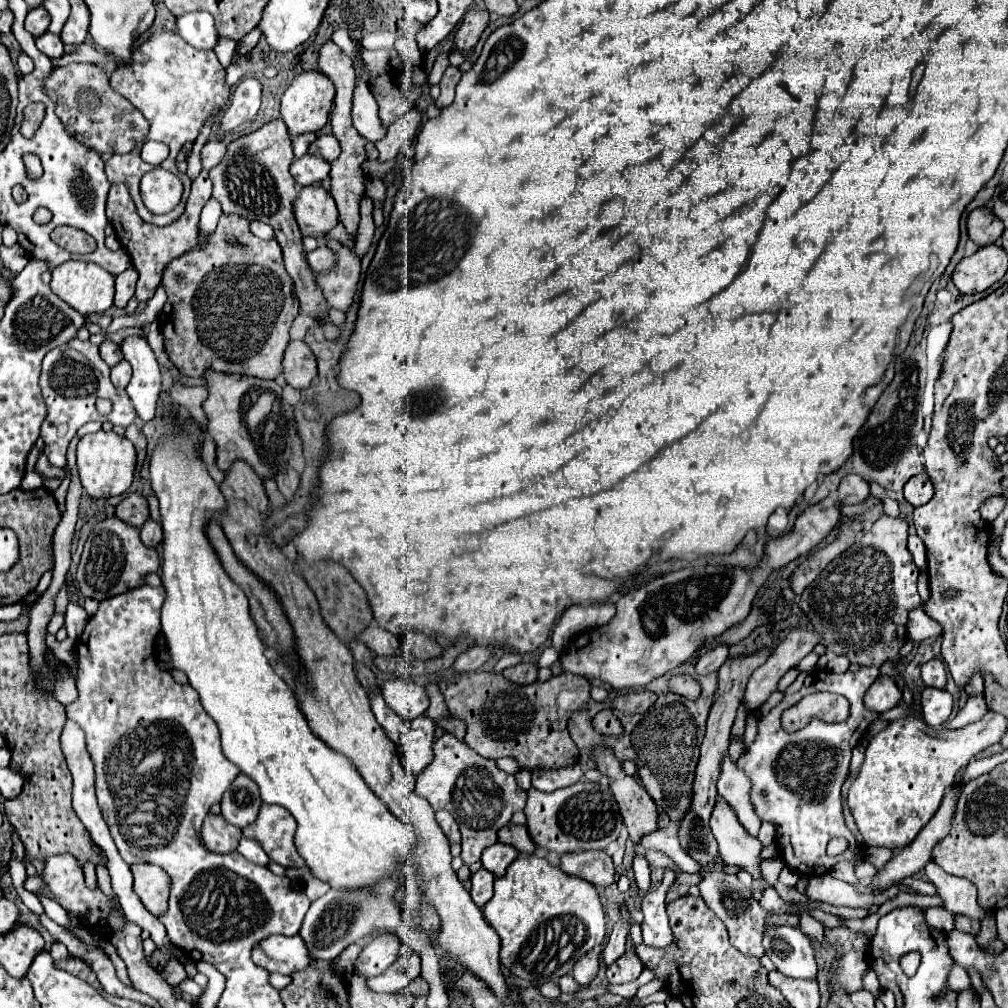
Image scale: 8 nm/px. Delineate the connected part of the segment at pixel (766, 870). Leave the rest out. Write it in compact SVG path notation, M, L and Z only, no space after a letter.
M761 861L761 875L765 881L769 881L771 887L775 887L781 873L781 867L775 867L775 865L777 865L775 861Z

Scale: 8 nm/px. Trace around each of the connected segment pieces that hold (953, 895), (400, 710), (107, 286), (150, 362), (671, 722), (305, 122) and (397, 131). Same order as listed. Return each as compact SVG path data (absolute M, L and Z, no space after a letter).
M933 861L925 865L925 875L927 879L937 887L937 895L943 901L943 907L951 913L965 913L967 917L971 915L973 919L983 919L987 913L977 905L975 897L975 887L963 879L963 877L953 877L947 875L941 867L937 867Z
M387 679L381 687L381 693L385 697L385 703L405 719L415 719L429 707L429 695L425 687L409 679Z
M67 261L53 269L53 279L51 279L51 289L55 295L59 295L65 303L69 303L75 311L81 315L91 315L91 313L103 313L113 305L113 295L115 295L115 277L101 269L99 265L85 263L85 261Z
M129 337L121 345L125 359L133 367L133 377L127 385L127 393L137 409L137 415L149 423L155 417L159 393L161 393L161 369L145 339Z
M665 673L665 677L657 677L653 683L647 685L647 689L655 689L657 701L645 711L645 713L635 713L627 715L617 709L613 709L615 717L623 725L623 735L621 737L605 737L598 734L593 728L593 717L601 711L611 707L613 697L617 691L609 691L605 701L593 701L589 699L581 709L577 709L571 719L569 719L569 735L575 739L575 745L581 751L579 763L583 769L593 769L595 763L589 759L587 749L591 745L605 745L615 749L615 755L625 761L625 759L635 759L637 763L637 777L643 783L643 787L649 791L651 799L661 803L663 809L669 809L671 823L679 823L681 815L687 813L689 809L689 795L691 795L691 785L693 785L693 773L695 765L699 761L699 745L705 735L705 721L707 713L713 705L713 695L717 691L717 673L709 673L701 677L701 687L703 693L697 701L685 701L681 697L673 697L669 693L669 677L671 673Z
M317 71L301 73L291 83L291 87L283 93L283 99L281 99L281 119L285 121L289 135L295 137L295 135L309 133L309 131L317 133L319 129L323 129L325 123L329 121L333 97L335 97L335 87L323 73L317 73Z
M415 105L411 107L411 113L405 113L399 121L389 125L385 139L377 143L379 161L395 159L401 151L407 151L413 145L413 139L417 137L421 123L423 123L423 111Z

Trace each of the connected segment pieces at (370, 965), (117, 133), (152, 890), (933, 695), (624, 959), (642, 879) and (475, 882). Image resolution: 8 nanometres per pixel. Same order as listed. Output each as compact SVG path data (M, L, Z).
M393 933L377 935L367 947L363 947L361 955L353 965L353 971L363 975L365 979L371 979L373 975L383 973L397 959L399 947L401 943Z
M71 63L67 67L57 67L45 79L45 91L49 93L49 97L57 105L57 115L61 117L61 121L65 121L65 127L81 143L89 145L89 149L97 149L97 153L101 153L101 155L105 155L105 153L109 153L109 155L113 155L113 153L129 153L133 147L141 145L149 135L149 123L145 121L145 117L129 101L125 101L125 97L121 97L119 93L115 93L109 87L109 77L105 75L105 71L99 65Z
M149 863L131 865L131 873L135 877L133 891L139 895L145 909L149 909L155 917L159 917L165 911L169 897L169 887L171 887L169 875L161 867Z
M925 687L921 695L921 705L923 705L923 717L929 727L939 727L943 725L949 715L951 715L951 695L941 689Z
M631 949L631 951L625 951L613 965L607 967L607 979L613 985L629 983L629 981L637 979L641 975L641 971L643 971L643 963L637 957L637 953Z
M636 854L633 859L632 869L637 887L640 891L647 893L651 887L649 864L643 854Z
M483 867L471 877L471 885L473 885L471 897L477 907L483 907L493 897L493 881L495 881L495 875Z

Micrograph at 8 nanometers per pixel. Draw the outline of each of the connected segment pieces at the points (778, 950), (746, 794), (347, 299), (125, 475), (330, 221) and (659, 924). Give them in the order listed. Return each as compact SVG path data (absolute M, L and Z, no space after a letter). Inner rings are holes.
M769 923L763 933L763 947L781 973L789 977L815 979L817 963L813 945L797 927Z
M729 753L723 755L721 761L721 775L717 781L717 793L731 805L739 823L751 837L757 837L761 819L757 817L753 803L751 803L751 781L749 777L731 761Z
M331 241L329 247L337 253L339 261L329 273L317 275L317 283L321 285L325 299L331 307L339 311L347 311L353 305L355 295L359 291L361 261L359 257L355 257L353 249L337 245L337 241Z
M97 431L97 433L89 433L83 435L79 445L77 445L77 467L79 467L79 477L83 483L83 489L91 495L91 497L115 497L121 495L129 489L129 485L133 483L133 475L135 475L135 461L137 461L137 453L135 447L129 439L117 435L115 431Z
M313 185L309 189L301 189L295 201L295 217L303 237L321 239L337 225L339 211L329 191Z
M665 869L663 873L663 883L655 889L649 891L643 897L643 941L645 945L651 947L667 947L673 941L671 927L667 921L667 911L665 911L665 895L669 887L675 883L675 871Z

